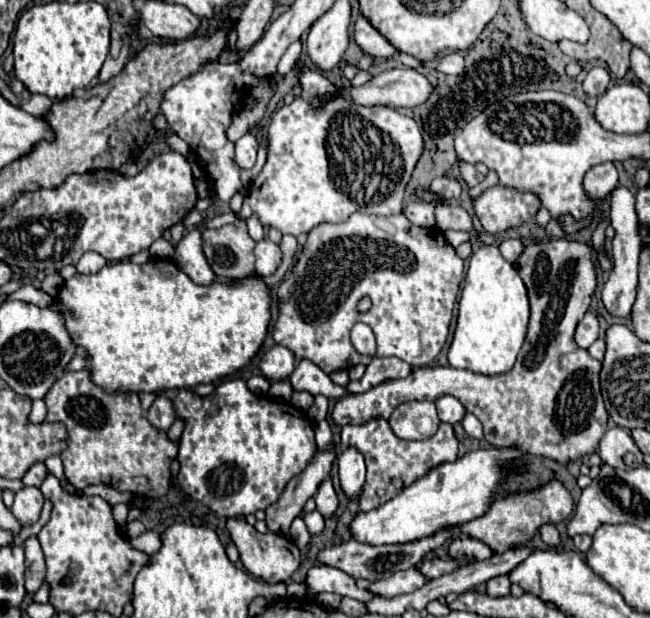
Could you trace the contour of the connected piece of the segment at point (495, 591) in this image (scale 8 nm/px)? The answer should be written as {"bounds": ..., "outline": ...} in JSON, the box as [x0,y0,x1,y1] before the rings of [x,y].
{"bounds":[487,576,511,596],"outline":[[[497,576],[487,582],[487,594],[489,596],[507,596],[511,590],[509,576]]]}

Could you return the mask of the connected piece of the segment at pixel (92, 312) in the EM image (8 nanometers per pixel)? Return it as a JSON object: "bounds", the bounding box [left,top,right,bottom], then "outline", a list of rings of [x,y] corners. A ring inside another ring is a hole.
{"bounds":[57,258,271,392],"outline":[[[151,258],[147,264],[123,260],[105,264],[97,274],[75,274],[63,284],[57,300],[71,310],[63,318],[73,340],[89,354],[91,380],[109,392],[159,392],[211,384],[257,356],[271,322],[271,290],[261,278],[249,276],[201,286],[193,284],[171,260],[161,258]]]}

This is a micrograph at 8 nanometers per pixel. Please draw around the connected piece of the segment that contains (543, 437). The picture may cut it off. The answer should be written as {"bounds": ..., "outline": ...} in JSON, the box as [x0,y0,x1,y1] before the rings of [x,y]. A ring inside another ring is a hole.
{"bounds":[331,236,609,464],"outline":[[[565,236],[535,242],[525,246],[525,252],[515,266],[529,292],[531,320],[525,344],[511,372],[483,376],[451,366],[417,368],[407,378],[383,382],[369,392],[339,398],[331,412],[333,422],[339,428],[345,424],[367,424],[369,420],[389,418],[401,402],[435,402],[437,398],[451,394],[467,412],[481,420],[485,440],[493,446],[519,446],[523,452],[553,458],[559,464],[595,452],[609,420],[599,390],[601,362],[573,342],[573,332],[589,310],[597,288],[593,248],[591,244]]]}

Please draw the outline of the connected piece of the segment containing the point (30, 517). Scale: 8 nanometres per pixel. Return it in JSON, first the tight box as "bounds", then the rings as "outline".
{"bounds":[11,486,45,526],"outline":[[[25,486],[15,494],[15,502],[11,506],[11,512],[23,526],[29,526],[39,520],[43,502],[45,502],[45,498],[39,488]]]}

